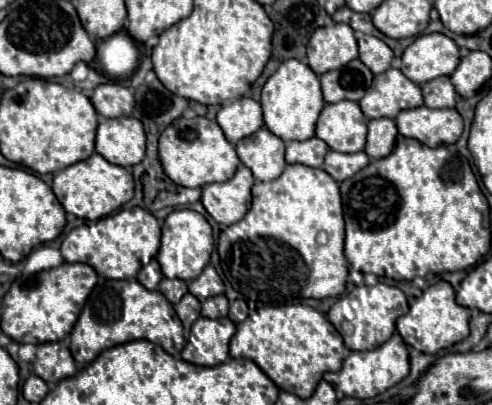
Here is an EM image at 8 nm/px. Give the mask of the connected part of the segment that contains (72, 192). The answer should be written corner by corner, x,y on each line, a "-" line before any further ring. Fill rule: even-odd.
92,153
86,161
74,163
70,167
54,173
52,191
68,213
74,213
80,219
98,221
98,219
110,215
112,211
120,209
124,203
128,203
132,199
134,179
124,167
112,165
102,155

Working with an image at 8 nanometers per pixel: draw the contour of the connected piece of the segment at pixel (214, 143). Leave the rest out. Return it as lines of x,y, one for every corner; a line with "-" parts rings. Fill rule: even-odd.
180,117
174,121
170,127
166,127
166,131
162,131
158,151
166,175
182,187
202,187
208,183
226,181
234,175
240,163
234,145
224,137
218,123
206,117

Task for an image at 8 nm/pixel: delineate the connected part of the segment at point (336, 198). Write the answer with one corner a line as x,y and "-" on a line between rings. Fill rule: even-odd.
286,165
284,173
268,183
254,183
252,187
252,207
246,213
244,219
240,219
238,223
226,227
220,233
218,239
218,253
220,253
220,265
222,271
226,275
226,279
232,283
232,287
242,293
246,297
246,301
254,303
254,305
290,305
290,299
300,299
300,297
314,297
314,299
324,299
324,297
338,297
344,293
346,289
346,279
348,279
348,261
344,257
344,215
342,215
342,199
340,199
340,191
338,191
338,183
334,179
330,179
330,175
326,175
326,171
322,169
314,169
308,165
-
324,231
328,235
328,243
320,245
316,241
316,235

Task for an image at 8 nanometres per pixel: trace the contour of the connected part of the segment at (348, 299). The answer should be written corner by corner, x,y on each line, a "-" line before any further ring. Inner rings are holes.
376,283
376,285
354,287
348,295
340,297
328,311
328,319
342,335
350,351
368,351
380,347
392,337
392,333
396,331
396,319
400,315
406,315
406,311
408,303
400,289
386,283

